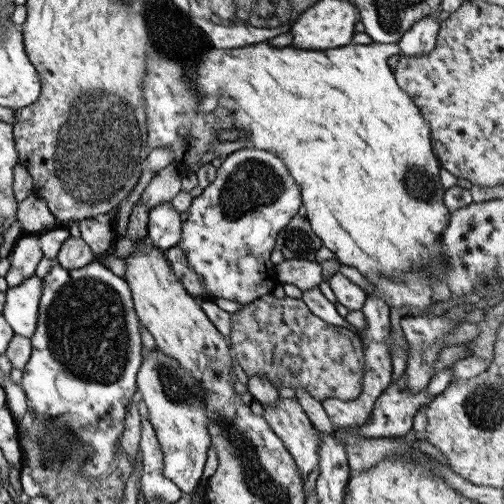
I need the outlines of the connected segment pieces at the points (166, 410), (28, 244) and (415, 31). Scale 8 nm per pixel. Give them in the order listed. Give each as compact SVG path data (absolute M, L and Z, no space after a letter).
M158 347L155 350L141 348L141 365L136 375L136 389L142 396L149 412L149 423L153 426L163 454L163 473L166 478L174 482L184 494L191 494L202 483L203 468L207 461L211 436L208 432L208 413L205 403L204 390L201 384L180 366L180 363Z
M26 233L18 240L14 252L9 258L9 265L4 277L9 288L22 284L28 277L34 275L36 266L43 257L37 234Z
M438 9L435 14L416 22L400 37L397 43L401 56L424 56L435 47L437 32L441 25L441 22L436 20L439 14Z

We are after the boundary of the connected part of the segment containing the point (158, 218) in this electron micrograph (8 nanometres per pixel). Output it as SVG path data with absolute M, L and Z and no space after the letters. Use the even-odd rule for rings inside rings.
M171 201L153 206L148 216L147 236L152 246L163 251L177 247L183 222Z

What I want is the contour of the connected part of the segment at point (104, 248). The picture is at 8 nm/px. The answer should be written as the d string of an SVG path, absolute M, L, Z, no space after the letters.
M93 217L76 223L81 239L88 244L98 259L113 254L116 242L115 231L108 218Z

